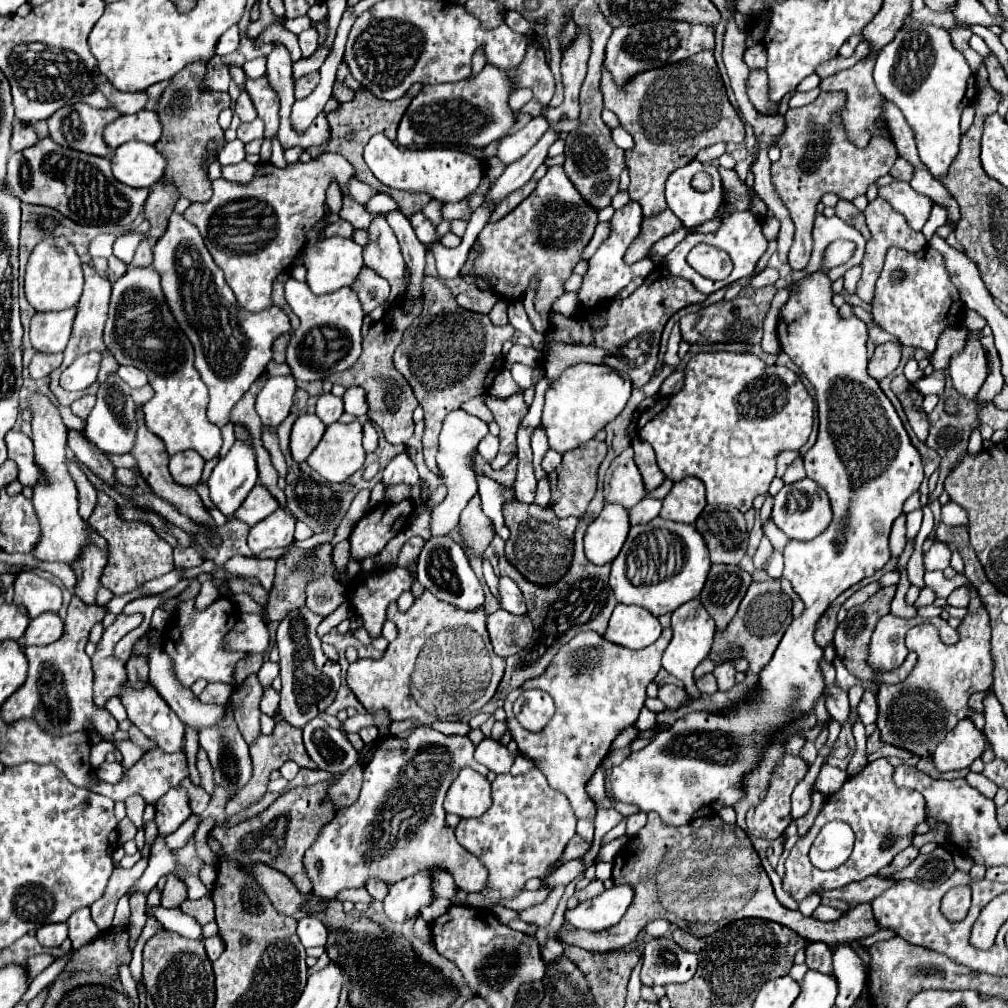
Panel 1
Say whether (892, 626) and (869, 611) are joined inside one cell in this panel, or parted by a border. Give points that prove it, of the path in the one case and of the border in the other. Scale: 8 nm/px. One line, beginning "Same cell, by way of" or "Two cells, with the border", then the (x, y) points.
Two cells, with the border (890, 612), (879, 619), (875, 631), (873, 631), (869, 645), (869, 665), (876, 671), (892, 671), (901, 667), (910, 653)

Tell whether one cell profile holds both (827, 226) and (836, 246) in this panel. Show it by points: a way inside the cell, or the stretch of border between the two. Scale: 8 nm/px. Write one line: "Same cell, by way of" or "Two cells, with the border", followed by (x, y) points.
Two cells, with the border (834, 266), (842, 265), (851, 258), (851, 255), (855, 252), (855, 244), (852, 241), (836, 240), (826, 248), (824, 254)

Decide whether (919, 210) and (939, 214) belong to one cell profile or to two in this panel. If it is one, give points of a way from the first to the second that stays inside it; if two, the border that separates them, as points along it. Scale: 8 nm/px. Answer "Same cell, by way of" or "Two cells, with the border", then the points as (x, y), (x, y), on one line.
Two cells, with the border (921, 232), (921, 229), (924, 229), (925, 223), (929, 218), (929, 213), (932, 211), (934, 205)

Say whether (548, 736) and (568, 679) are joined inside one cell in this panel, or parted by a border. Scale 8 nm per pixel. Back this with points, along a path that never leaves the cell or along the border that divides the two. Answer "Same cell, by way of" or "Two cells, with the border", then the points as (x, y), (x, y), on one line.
Same cell, by way of (567, 730)

